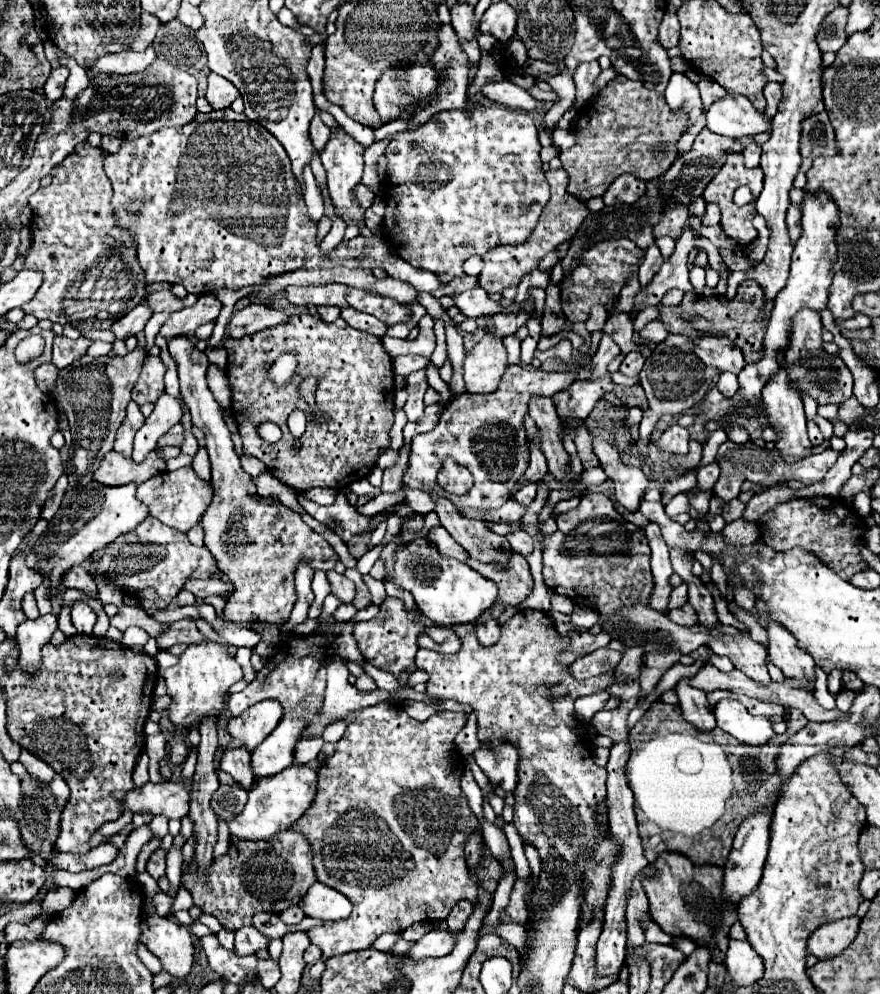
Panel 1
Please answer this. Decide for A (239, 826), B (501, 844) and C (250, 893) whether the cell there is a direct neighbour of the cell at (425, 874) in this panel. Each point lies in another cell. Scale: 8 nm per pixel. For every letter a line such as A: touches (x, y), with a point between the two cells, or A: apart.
A: touches (311, 803)
B: touches (493, 857)
C: touches (312, 850)

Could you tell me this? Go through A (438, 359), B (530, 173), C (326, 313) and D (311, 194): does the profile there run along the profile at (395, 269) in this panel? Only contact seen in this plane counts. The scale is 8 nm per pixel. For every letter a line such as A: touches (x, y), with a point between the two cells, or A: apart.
A: apart
B: touches (410, 263)
C: apart
D: touches (306, 207)

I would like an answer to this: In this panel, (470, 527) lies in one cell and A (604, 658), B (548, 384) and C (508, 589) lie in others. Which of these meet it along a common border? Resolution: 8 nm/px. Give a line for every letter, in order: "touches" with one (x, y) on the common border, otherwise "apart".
A: apart
B: touches (444, 497)
C: touches (491, 560)

